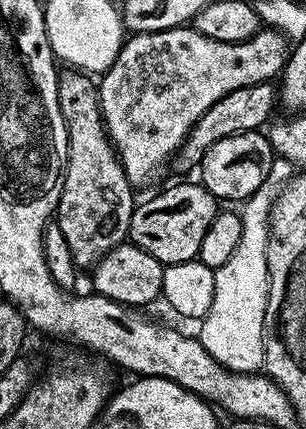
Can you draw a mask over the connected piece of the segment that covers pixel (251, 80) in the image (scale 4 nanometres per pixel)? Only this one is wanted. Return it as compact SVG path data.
M191 26L130 35L122 43L115 62L99 80L105 128L109 131L109 139L113 141L113 148L121 159L130 184L140 186L147 183L160 164L168 160L170 163L171 157L189 136L194 124L203 118L203 114L207 114L207 110L211 110L211 106L215 106L215 102L243 86L264 84L280 77L290 51L284 35L274 30L259 31L250 40L238 44L215 42L215 38L207 38Z

